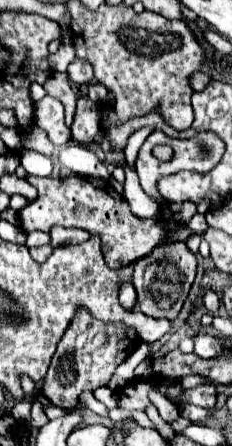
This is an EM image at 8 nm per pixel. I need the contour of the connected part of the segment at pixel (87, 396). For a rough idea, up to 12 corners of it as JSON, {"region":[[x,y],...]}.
{"region":[[92,391],[83,392],[79,403],[101,417],[108,417],[107,407],[94,398]]}

